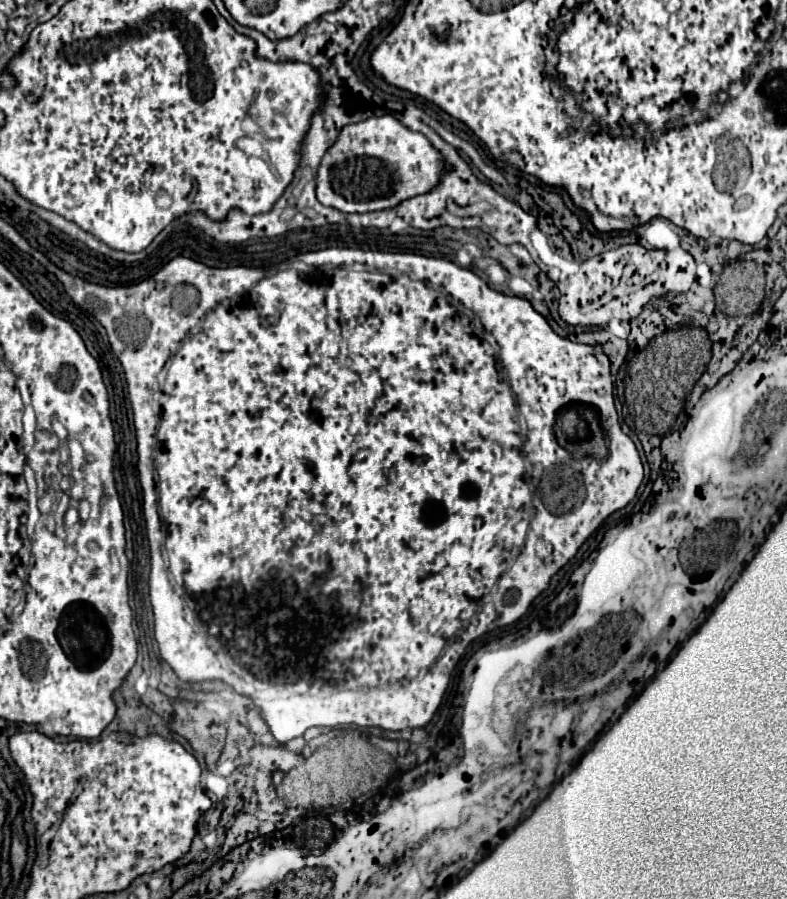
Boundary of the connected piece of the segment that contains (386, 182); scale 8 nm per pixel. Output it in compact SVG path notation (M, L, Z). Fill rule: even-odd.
M392 115L370 117L346 125L336 143L324 153L316 173L316 197L322 205L336 207L344 213L388 209L404 199L430 191L438 183L442 171L440 153L422 133L410 131Z

